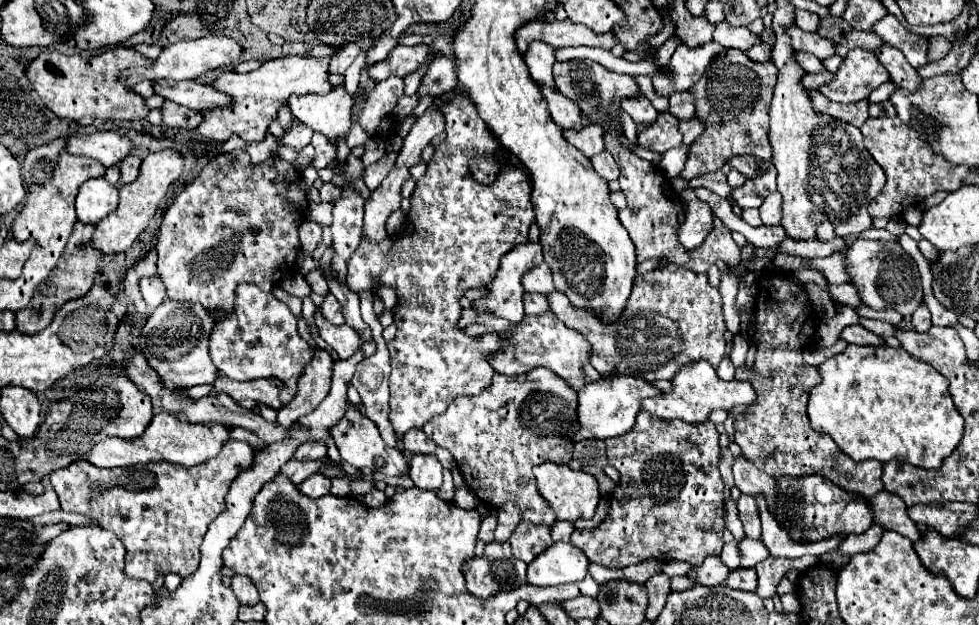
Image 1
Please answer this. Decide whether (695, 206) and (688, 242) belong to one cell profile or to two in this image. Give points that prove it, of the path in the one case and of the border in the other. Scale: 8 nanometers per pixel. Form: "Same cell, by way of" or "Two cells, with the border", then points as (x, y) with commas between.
Same cell, by way of (691, 224)

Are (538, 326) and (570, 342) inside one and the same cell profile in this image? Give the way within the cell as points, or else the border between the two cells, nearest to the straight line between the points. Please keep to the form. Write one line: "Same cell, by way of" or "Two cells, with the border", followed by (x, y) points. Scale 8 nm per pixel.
Same cell, by way of (547, 333), (564, 335)

